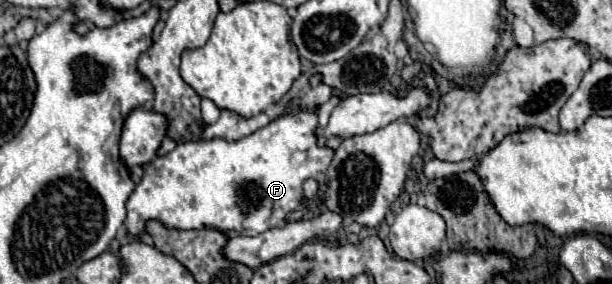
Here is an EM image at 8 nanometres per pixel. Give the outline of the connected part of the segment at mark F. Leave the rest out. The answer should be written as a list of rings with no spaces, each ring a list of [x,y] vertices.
[[[289,105],[269,125],[239,141],[199,139],[179,143],[171,153],[155,157],[151,163],[143,165],[145,175],[127,201],[127,231],[131,235],[139,235],[149,219],[161,219],[167,227],[175,229],[211,227],[223,233],[237,231],[239,235],[259,235],[267,229],[283,227],[285,215],[303,203],[303,181],[311,177],[319,183],[321,189],[325,189],[329,181],[327,167],[335,151],[317,145],[317,127],[317,109],[301,109],[299,105]]]

